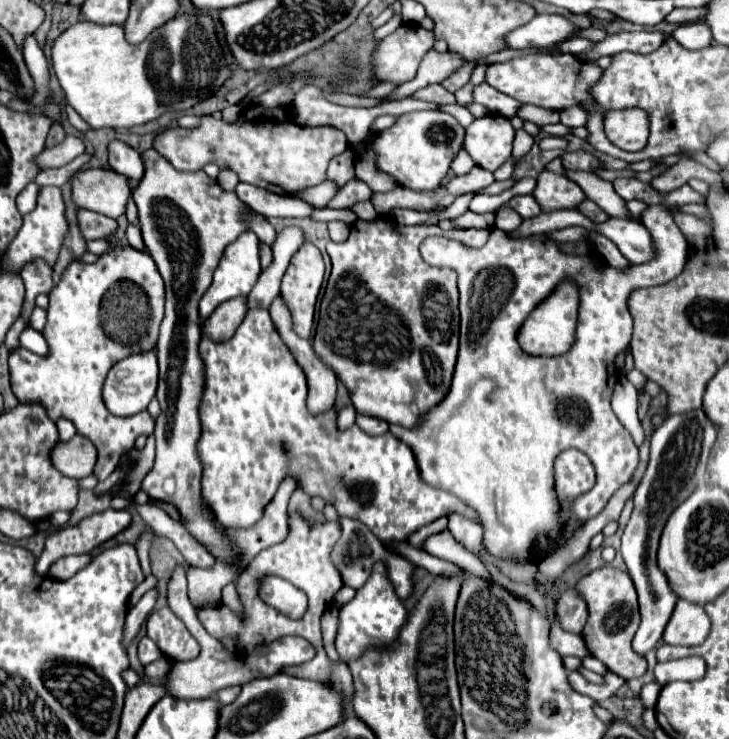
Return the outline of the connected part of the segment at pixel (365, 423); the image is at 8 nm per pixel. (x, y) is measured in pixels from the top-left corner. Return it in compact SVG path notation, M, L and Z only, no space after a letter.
M362 414L356 416L356 426L370 436L378 436L378 434L388 432L388 422L380 420L380 418L372 418L372 416L362 416Z

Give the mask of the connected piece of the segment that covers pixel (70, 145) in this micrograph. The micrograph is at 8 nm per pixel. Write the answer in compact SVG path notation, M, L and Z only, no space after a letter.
M66 136L58 146L46 150L46 152L40 152L36 158L34 158L34 164L40 168L40 170L48 170L48 168L62 168L66 164L70 164L76 156L80 156L84 152L84 142L82 138L76 138L76 136Z

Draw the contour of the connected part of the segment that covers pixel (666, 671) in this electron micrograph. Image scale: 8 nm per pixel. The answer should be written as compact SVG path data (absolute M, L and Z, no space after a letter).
M700 656L656 664L654 668L655 679L662 686L672 680L688 680L688 682L700 680L704 678L704 674L706 674L706 662Z

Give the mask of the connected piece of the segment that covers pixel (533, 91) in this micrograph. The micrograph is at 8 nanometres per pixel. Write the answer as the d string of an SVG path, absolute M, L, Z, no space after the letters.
M554 54L554 56L520 56L502 64L490 64L486 72L486 82L518 100L520 104L532 104L546 110L568 110L572 106L580 108L596 108L596 100L592 96L592 86L596 86L602 78L602 68L596 60L584 60L576 54Z

